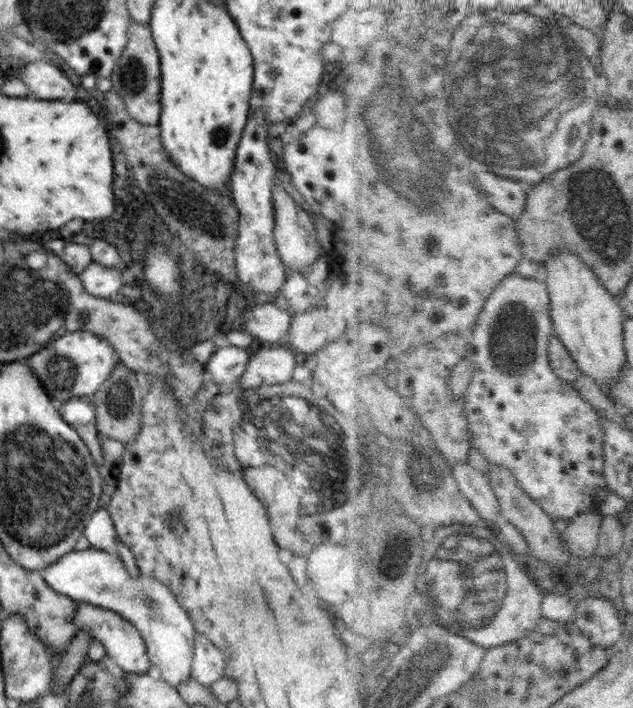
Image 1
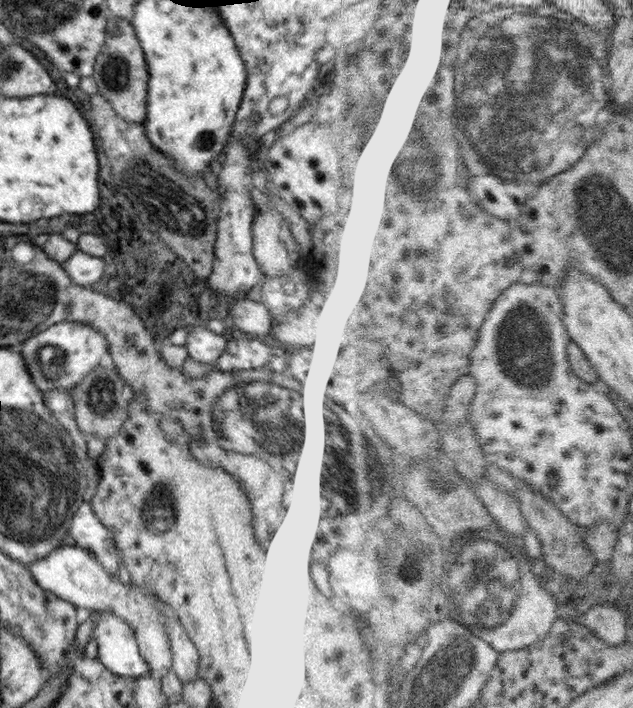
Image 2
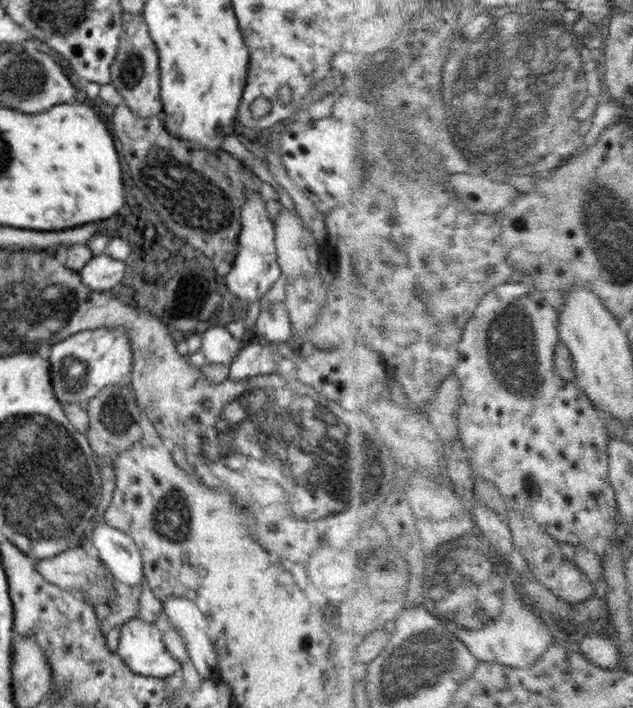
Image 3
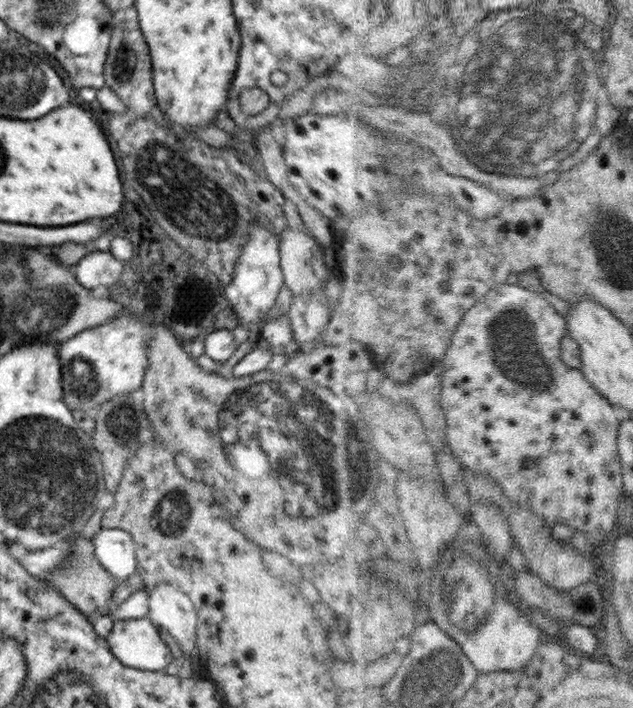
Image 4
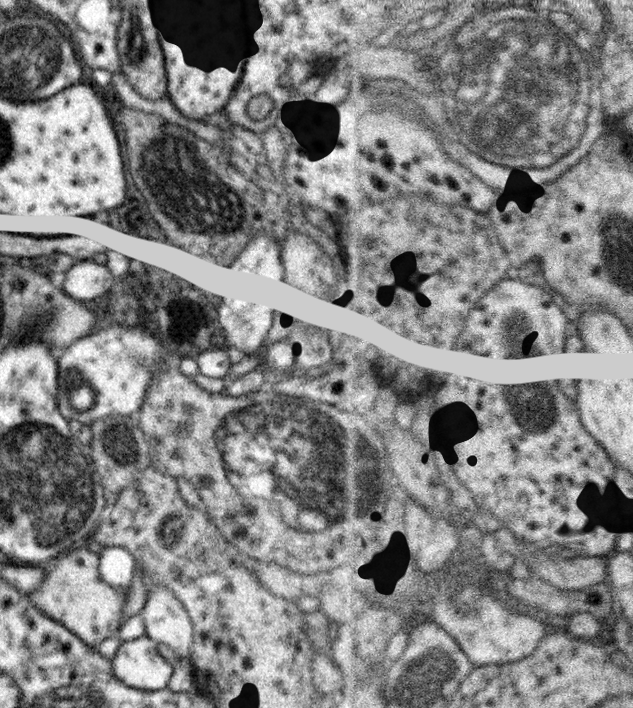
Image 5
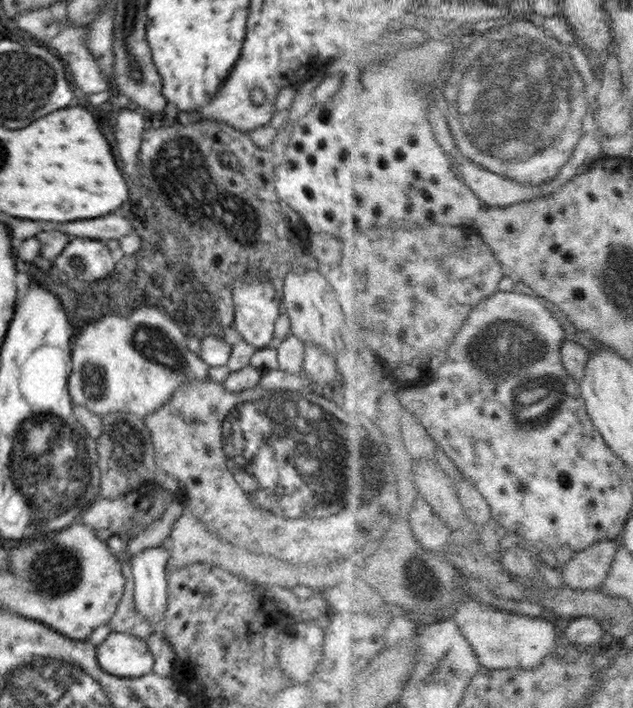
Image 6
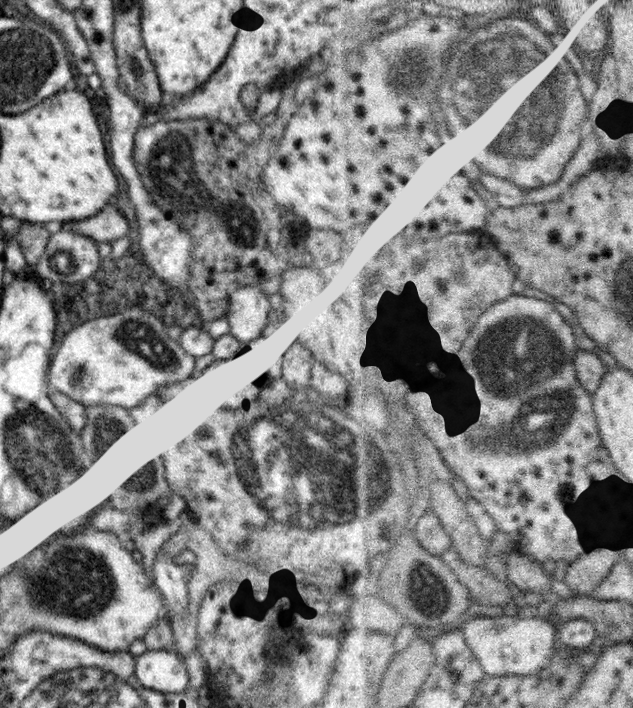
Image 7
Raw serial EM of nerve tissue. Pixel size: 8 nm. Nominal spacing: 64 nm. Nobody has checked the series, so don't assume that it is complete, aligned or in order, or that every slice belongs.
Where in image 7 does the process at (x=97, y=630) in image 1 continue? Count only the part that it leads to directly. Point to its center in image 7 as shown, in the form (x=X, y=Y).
(x=163, y=672)

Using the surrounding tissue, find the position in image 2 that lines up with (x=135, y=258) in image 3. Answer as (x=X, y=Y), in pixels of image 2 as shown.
(x=113, y=256)

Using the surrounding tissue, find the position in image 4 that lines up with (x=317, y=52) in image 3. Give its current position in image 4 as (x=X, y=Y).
(x=316, y=47)

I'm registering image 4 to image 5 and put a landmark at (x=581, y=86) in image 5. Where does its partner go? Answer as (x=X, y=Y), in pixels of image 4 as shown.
(x=586, y=84)

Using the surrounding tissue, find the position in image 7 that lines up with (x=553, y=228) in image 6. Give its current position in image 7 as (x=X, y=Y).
(x=564, y=228)

